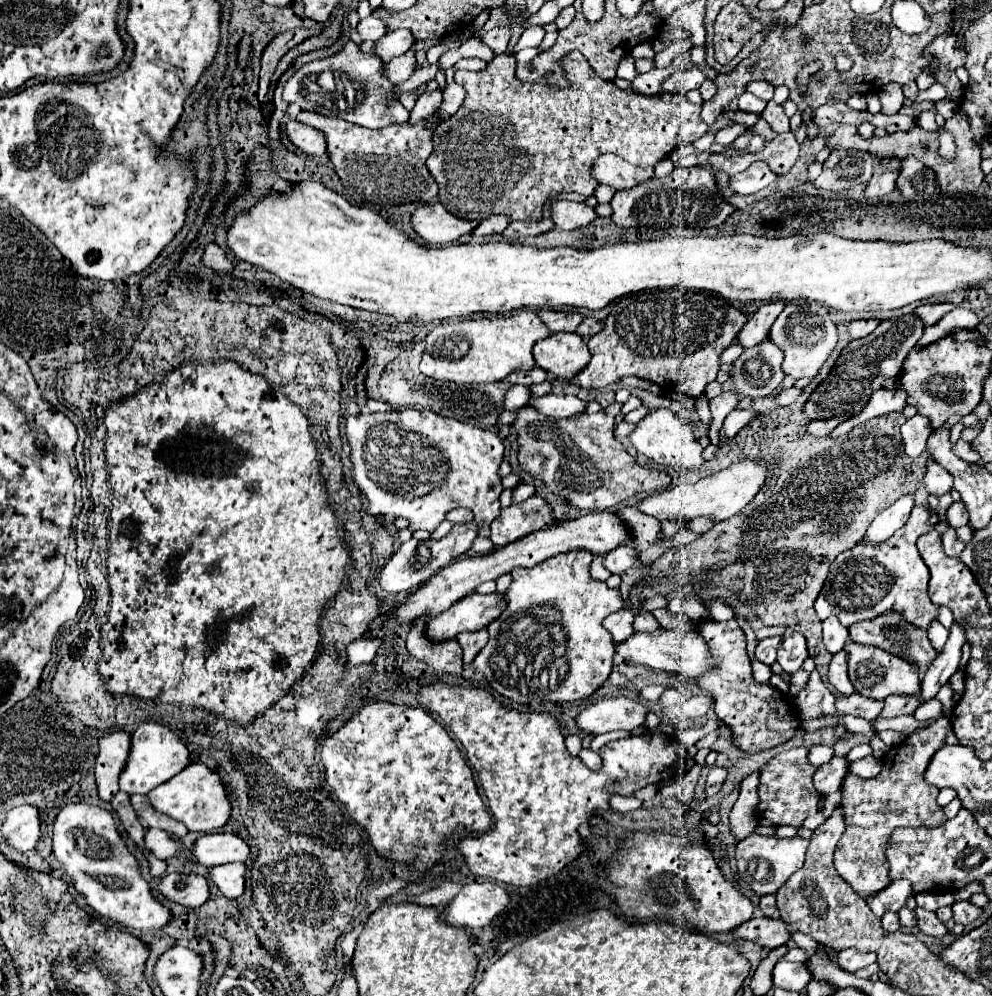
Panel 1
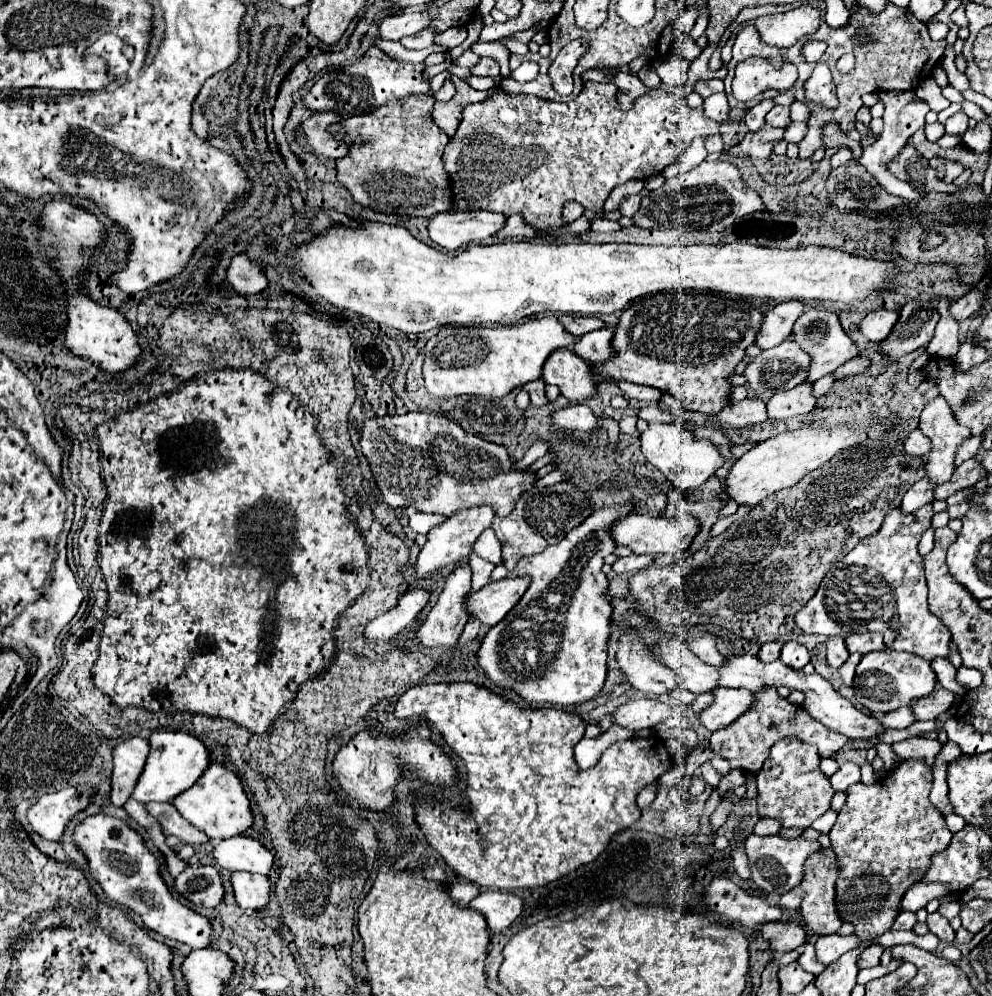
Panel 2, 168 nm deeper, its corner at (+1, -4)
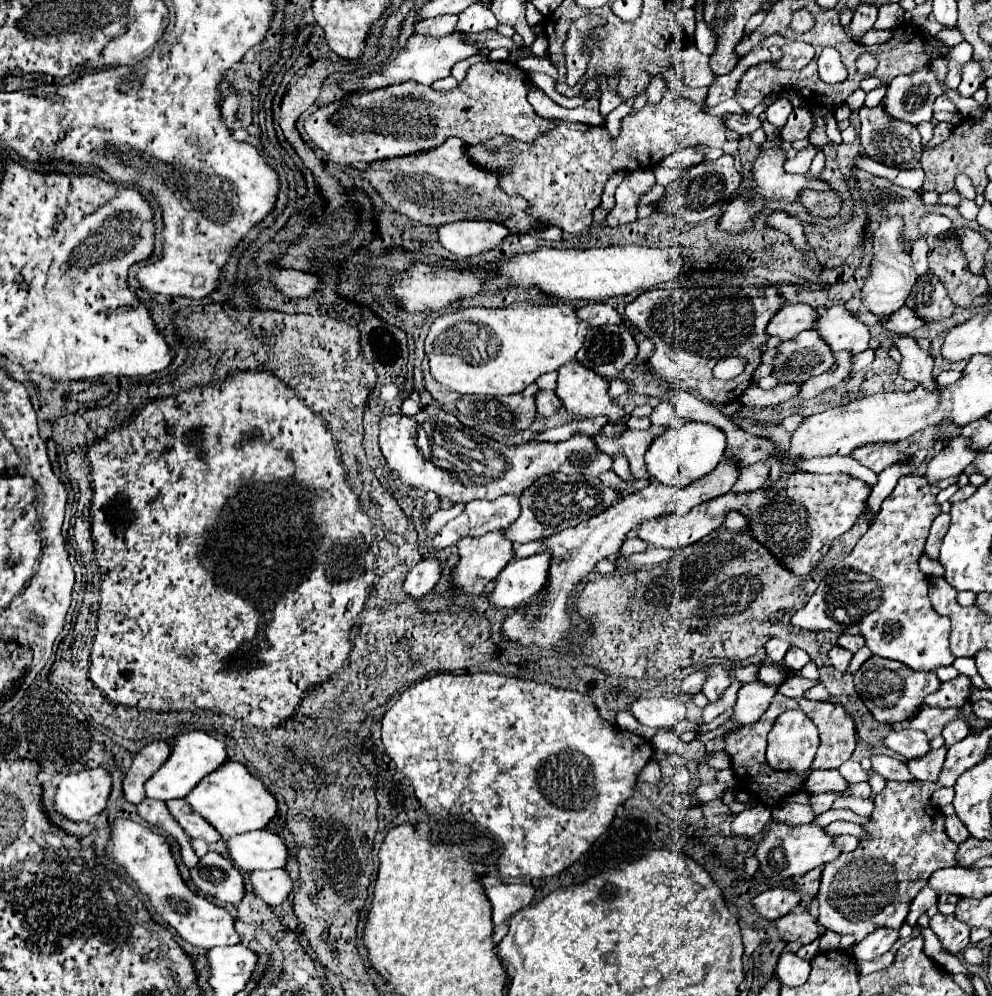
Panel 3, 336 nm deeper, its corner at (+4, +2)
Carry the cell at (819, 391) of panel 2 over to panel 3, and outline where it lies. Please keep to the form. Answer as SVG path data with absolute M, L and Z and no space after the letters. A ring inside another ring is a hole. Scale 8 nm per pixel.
M868 348L864 352L855 354L852 357L852 369L851 373L860 371L871 364L875 358L875 350Z

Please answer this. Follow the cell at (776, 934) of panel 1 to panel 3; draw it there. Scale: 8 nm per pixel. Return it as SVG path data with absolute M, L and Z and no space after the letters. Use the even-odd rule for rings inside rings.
M793 911L793 913L777 919L775 925L777 925L777 931L785 943L807 945L807 943L819 939L817 921L807 911L803 911L803 913Z

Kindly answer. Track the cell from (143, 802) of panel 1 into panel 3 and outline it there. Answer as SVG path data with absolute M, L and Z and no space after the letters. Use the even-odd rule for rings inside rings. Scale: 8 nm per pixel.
M169 799L165 801L171 817L181 825L181 829L195 839L203 839L205 843L217 843L221 835L203 819L199 817L183 799Z

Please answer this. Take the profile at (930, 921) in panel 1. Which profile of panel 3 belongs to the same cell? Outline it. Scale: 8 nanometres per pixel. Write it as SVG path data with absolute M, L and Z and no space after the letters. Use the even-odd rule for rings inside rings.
M933 915L931 917L931 923L929 927L935 931L935 935L941 939L943 947L949 951L949 953L957 953L957 951L963 951L969 943L969 927L965 923L961 923L955 915Z

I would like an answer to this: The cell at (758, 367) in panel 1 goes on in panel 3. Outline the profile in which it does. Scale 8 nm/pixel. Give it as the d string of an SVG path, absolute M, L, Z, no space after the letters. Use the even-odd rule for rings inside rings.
M803 331L795 339L783 341L777 347L777 355L773 359L773 377L777 377L779 383L799 383L813 375L825 373L833 365L833 361L833 353L831 349L827 349L827 343L821 337L817 337L815 331Z

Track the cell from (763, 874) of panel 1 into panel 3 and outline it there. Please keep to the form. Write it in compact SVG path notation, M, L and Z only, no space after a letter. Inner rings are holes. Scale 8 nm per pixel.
M771 821L767 833L757 843L757 849L755 849L755 857L759 859L759 871L771 883L795 881L807 871L833 861L839 853L841 851L831 843L831 837L825 835L819 825L807 823L807 825L791 827L787 823L777 823L777 821Z

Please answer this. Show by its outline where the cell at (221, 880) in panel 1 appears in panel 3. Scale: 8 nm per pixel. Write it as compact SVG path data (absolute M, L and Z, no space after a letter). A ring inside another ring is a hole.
M285 869L253 871L249 875L249 879L251 879L255 895L271 907L281 905L287 899L291 887L293 887L293 883L289 879L289 873Z

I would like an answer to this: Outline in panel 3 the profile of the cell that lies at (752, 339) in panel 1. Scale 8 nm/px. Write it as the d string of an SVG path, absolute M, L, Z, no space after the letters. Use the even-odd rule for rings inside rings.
M785 303L769 321L767 335L779 339L791 339L805 329L813 329L817 313L805 303Z

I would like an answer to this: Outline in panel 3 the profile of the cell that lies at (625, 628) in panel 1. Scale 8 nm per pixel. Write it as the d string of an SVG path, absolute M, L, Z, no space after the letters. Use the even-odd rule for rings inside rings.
M699 671L699 673L693 673L693 675L687 675L685 679L679 681L679 689L693 695L693 693L699 693L701 691L701 685L705 681L705 673Z

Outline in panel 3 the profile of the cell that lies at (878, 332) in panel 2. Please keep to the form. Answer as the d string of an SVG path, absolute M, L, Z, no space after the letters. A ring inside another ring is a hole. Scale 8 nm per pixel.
M903 305L901 309L893 311L889 319L879 319L879 325L891 333L909 333L917 327L923 327L925 323L919 321L919 317L915 317L915 313L907 305Z

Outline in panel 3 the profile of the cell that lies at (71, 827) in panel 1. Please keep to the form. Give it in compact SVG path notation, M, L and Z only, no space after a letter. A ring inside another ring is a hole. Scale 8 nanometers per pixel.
M119 817L111 823L111 833L105 851L107 857L115 865L119 865L119 869L123 869L127 877L137 885L137 889L145 897L147 909L159 913L163 917L163 923L173 927L187 943L201 949L211 949L217 945L235 945L241 941L233 929L231 915L223 907L217 907L215 903L187 889L179 875L171 849L161 835L153 833L141 823Z

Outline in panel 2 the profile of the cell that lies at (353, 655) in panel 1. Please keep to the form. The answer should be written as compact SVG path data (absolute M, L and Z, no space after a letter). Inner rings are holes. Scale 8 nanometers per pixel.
M422 587L408 589L406 593L400 595L398 601L400 603L394 609L390 609L386 615L368 623L364 631L368 639L392 639L402 629L406 629L414 621L414 617L424 609L424 605L430 601L430 591Z

